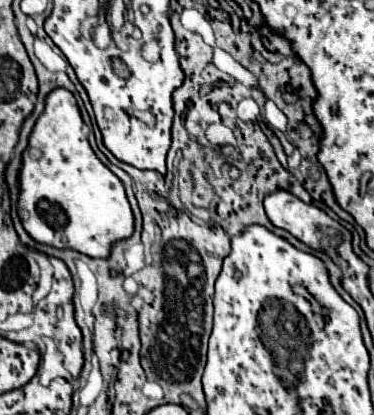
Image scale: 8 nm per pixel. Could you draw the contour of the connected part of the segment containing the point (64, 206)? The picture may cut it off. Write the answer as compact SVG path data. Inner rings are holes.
M55 89L49 93L45 111L37 119L33 133L29 137L29 147L23 153L23 167L19 175L19 217L25 231L37 241L59 249L75 249L89 257L107 259L111 255L113 243L129 239L135 229L135 219L131 205L127 201L121 179L107 169L95 151L91 149L83 133L83 117L77 105L77 99L67 89Z

